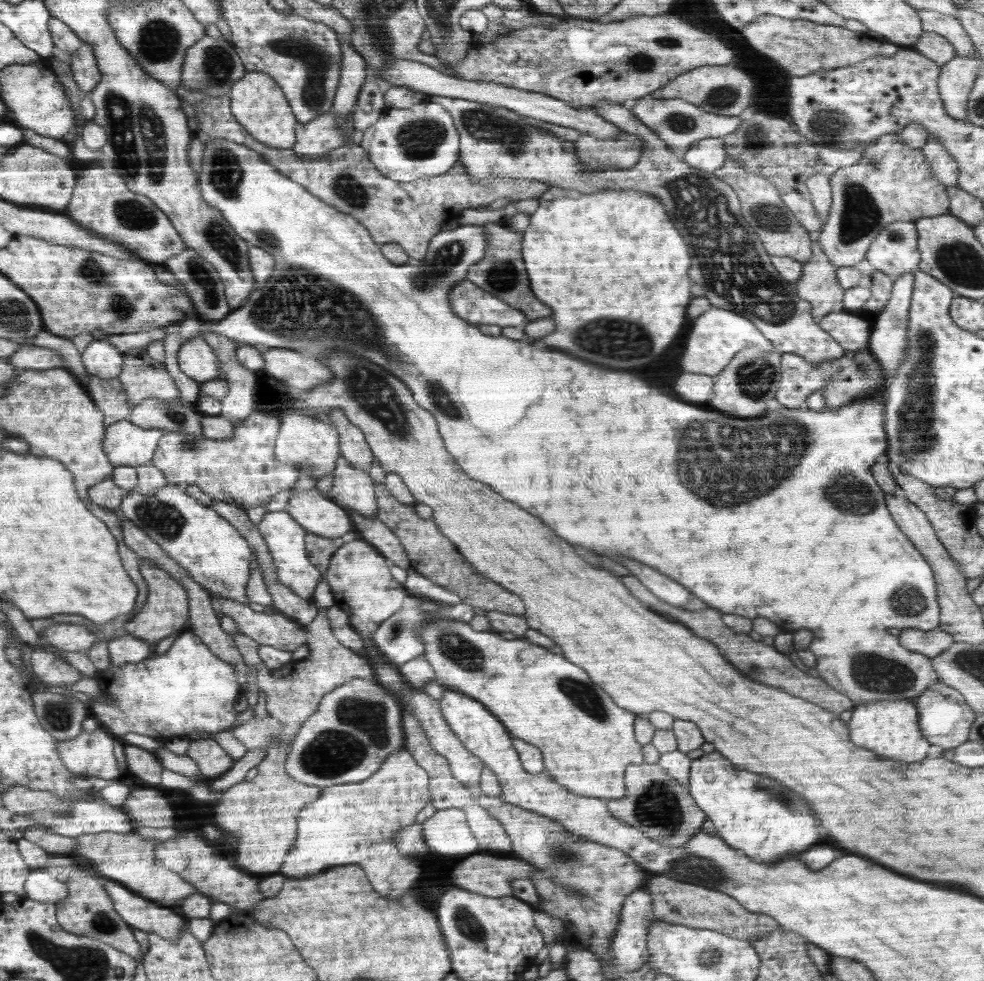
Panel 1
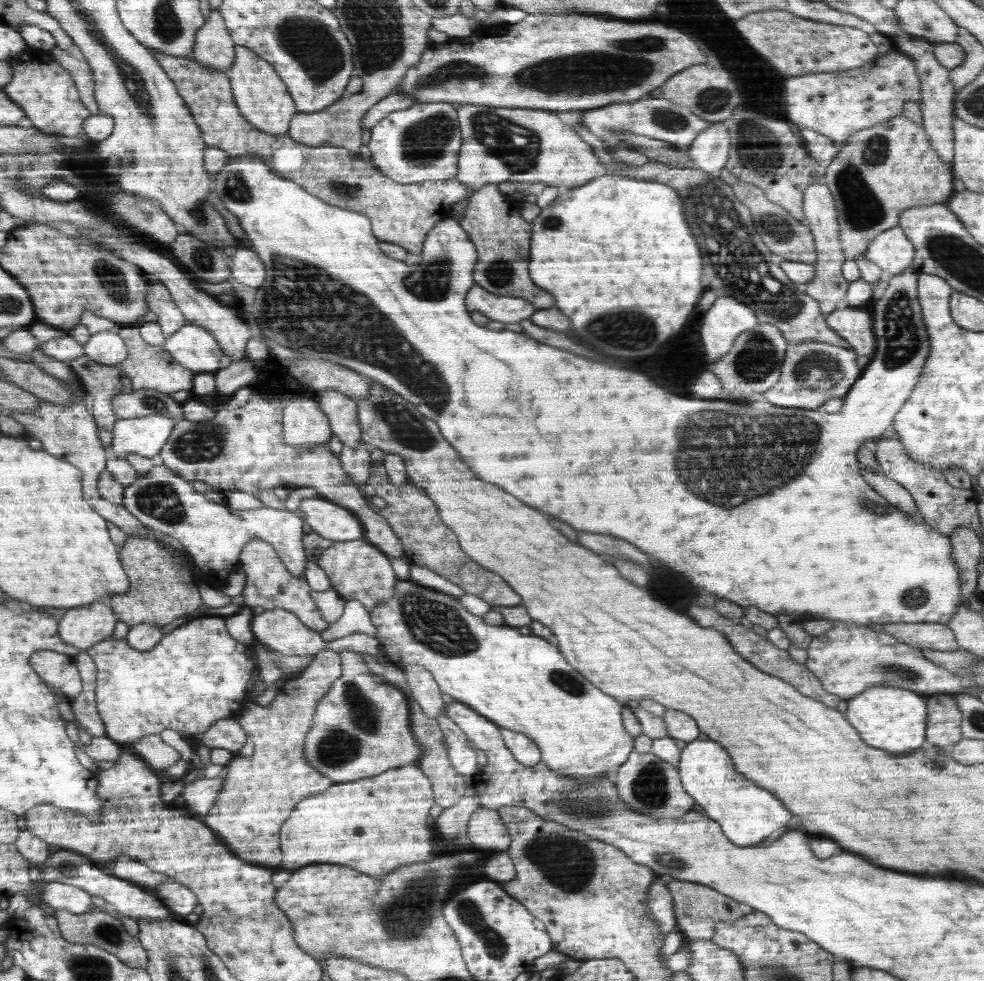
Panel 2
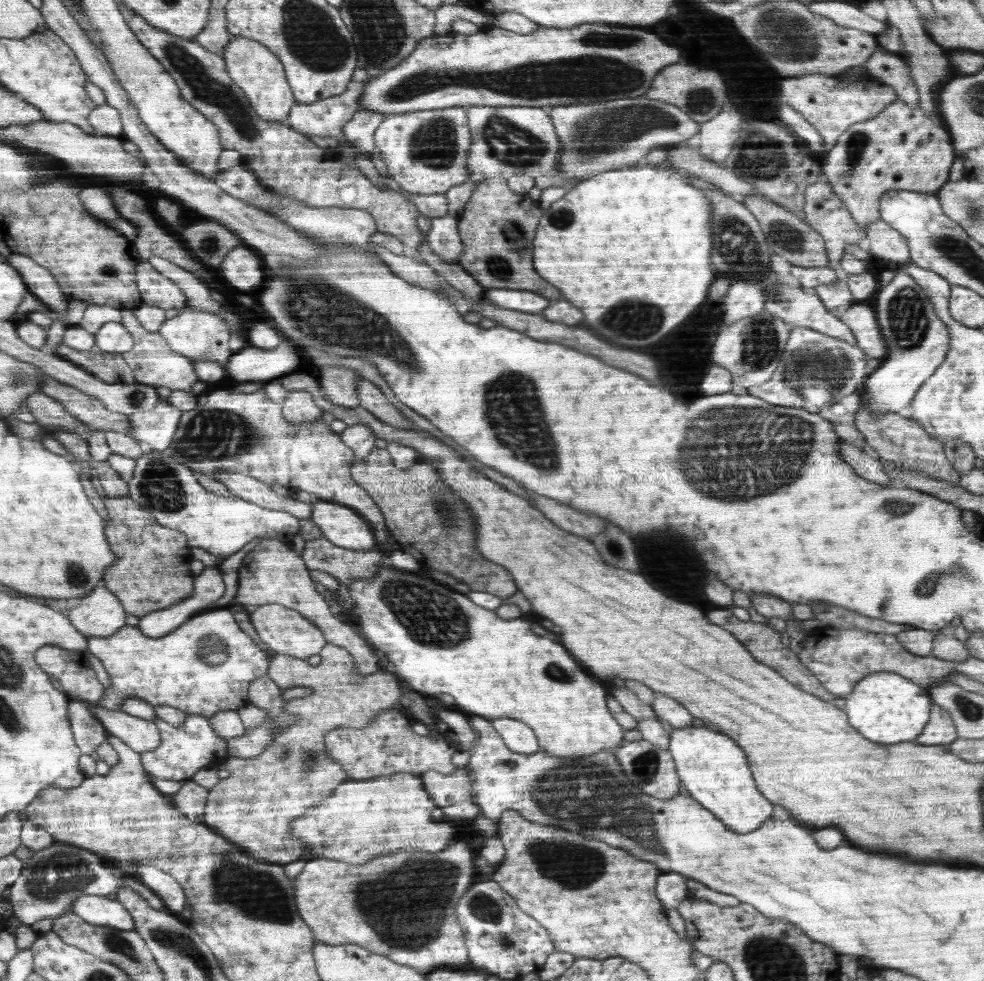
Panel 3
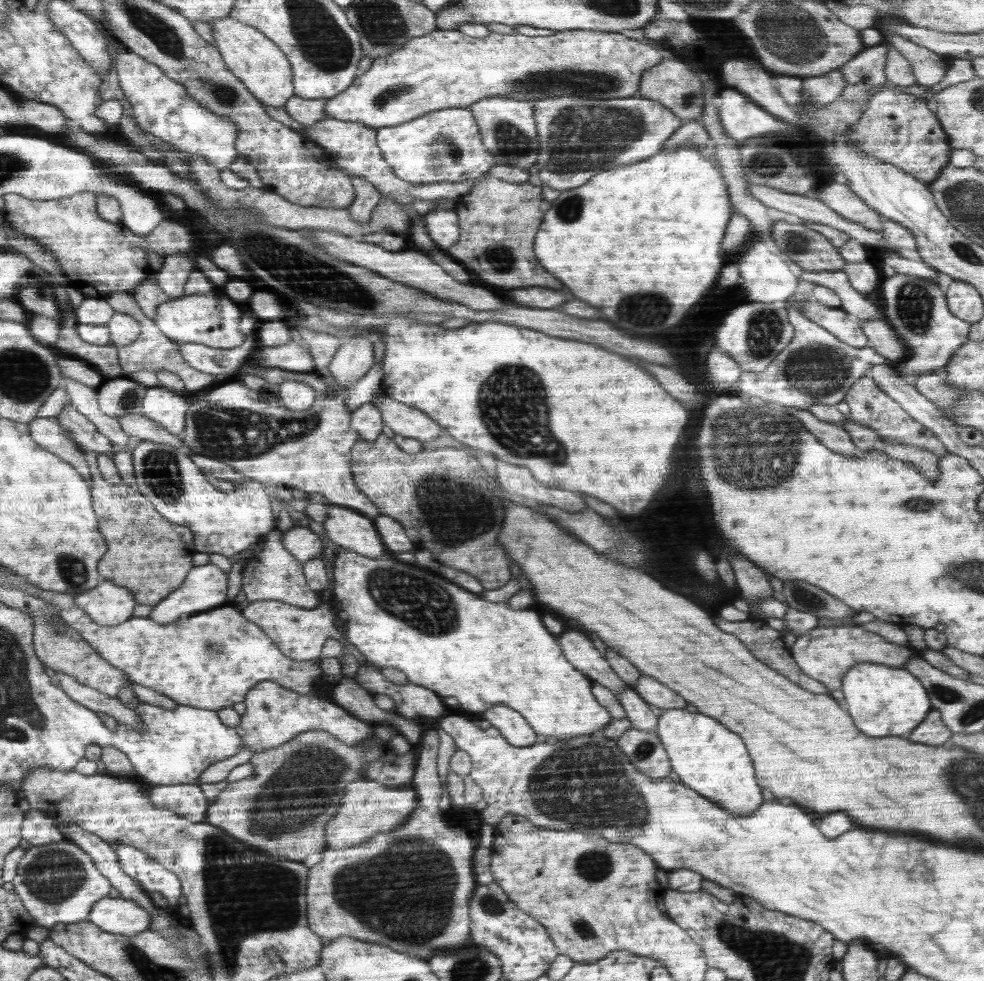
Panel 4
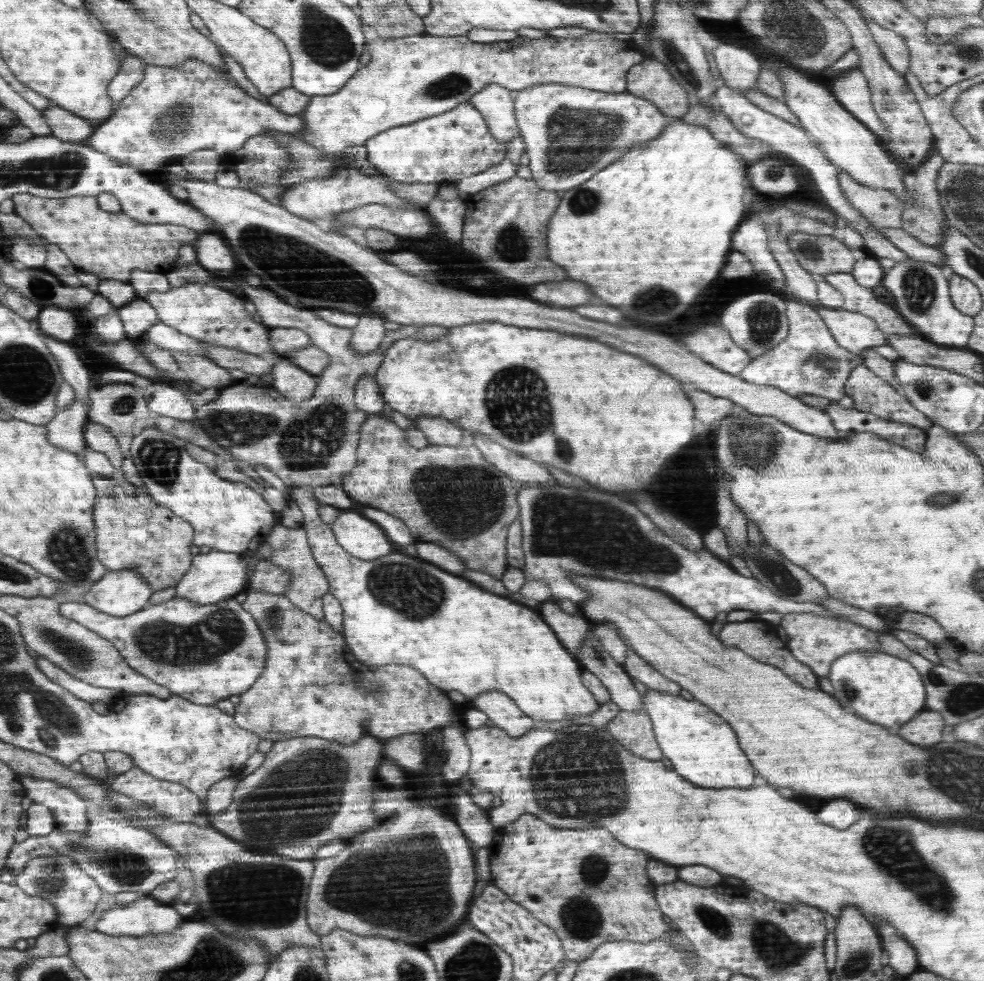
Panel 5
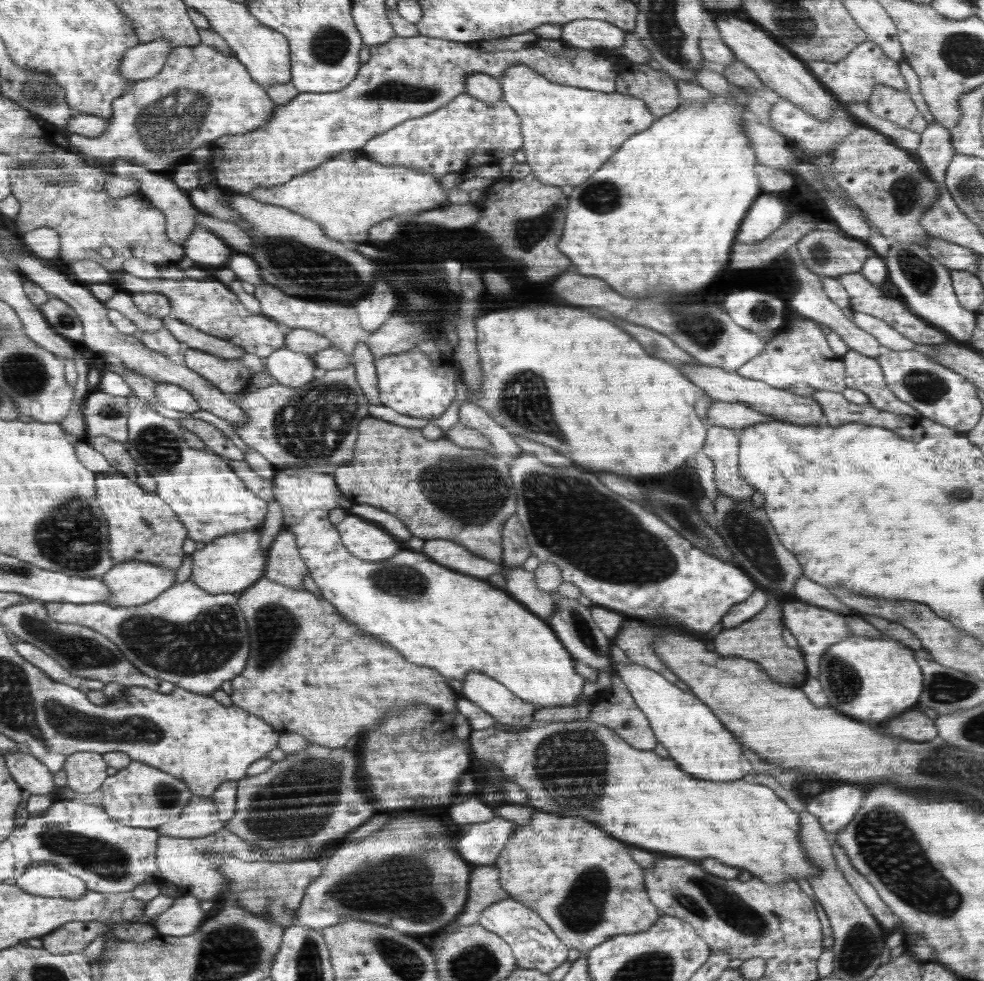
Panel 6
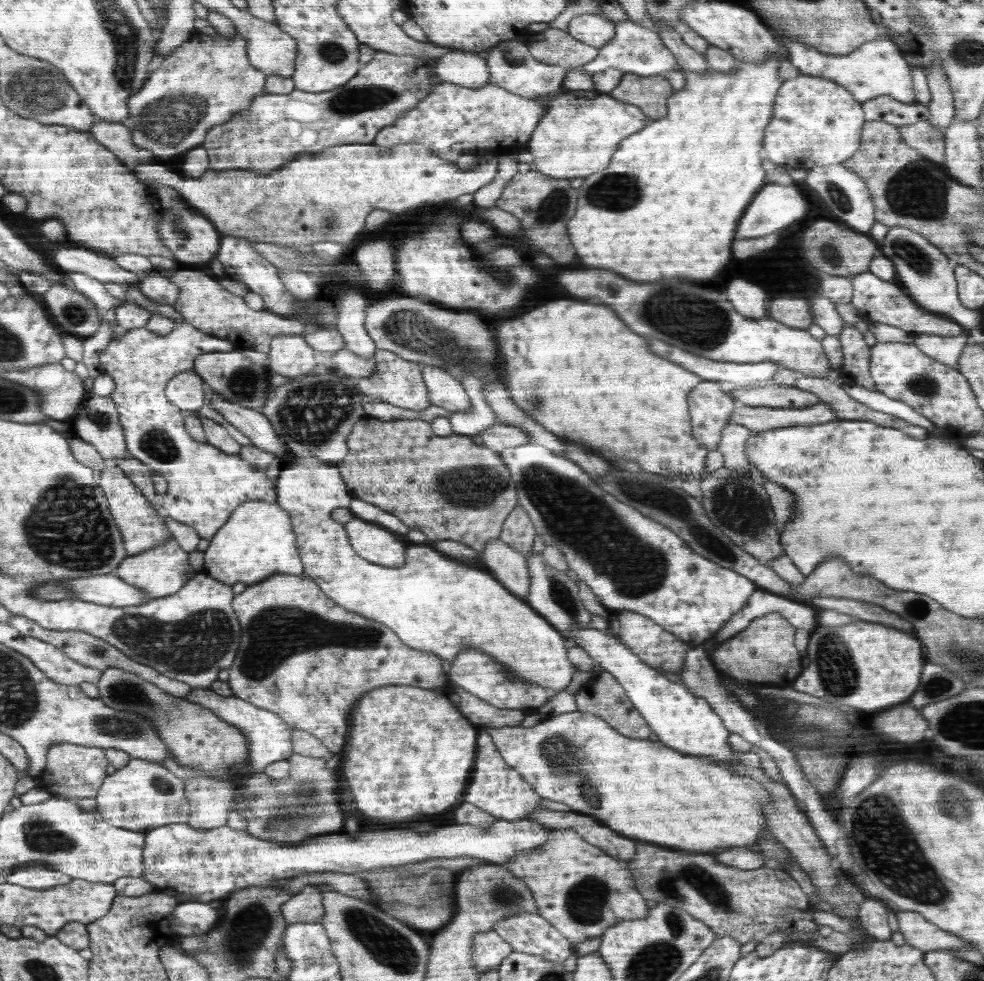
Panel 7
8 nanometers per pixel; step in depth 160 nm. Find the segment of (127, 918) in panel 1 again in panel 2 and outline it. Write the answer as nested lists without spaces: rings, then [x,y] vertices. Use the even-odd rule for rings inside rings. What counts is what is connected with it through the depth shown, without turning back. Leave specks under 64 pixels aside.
[[[53,849],[49,858],[44,863],[38,864],[38,867],[43,882],[60,882],[81,888],[91,896],[102,897],[108,902],[109,908],[115,914],[129,916],[136,922],[138,919],[148,919],[150,921],[170,919],[170,910],[166,908],[166,905],[162,906],[152,896],[152,892],[144,887],[139,887],[129,880],[110,874],[107,869],[97,866],[96,862],[82,854],[72,852],[70,849]]]

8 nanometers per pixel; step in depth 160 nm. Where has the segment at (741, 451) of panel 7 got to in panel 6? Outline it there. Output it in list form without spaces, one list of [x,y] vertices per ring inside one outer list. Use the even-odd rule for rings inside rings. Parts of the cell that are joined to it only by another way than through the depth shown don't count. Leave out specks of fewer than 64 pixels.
[[[718,425],[709,426],[707,442],[701,453],[714,462],[714,482],[718,493],[744,502],[751,498],[755,490],[740,474],[739,445],[737,430]]]

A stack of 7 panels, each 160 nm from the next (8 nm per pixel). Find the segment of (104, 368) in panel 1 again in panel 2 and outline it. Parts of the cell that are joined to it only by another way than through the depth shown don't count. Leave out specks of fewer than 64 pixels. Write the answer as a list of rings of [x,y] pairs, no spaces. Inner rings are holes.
[[[100,331],[83,344],[84,355],[108,366],[119,365],[127,357],[124,339],[116,331]]]

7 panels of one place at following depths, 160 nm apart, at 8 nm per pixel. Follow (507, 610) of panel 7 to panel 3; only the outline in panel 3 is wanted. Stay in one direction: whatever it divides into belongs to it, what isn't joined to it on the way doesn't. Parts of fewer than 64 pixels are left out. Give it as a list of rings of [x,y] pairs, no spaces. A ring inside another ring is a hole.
[[[385,566],[380,568],[376,574],[376,578],[360,579],[356,582],[352,582],[352,586],[348,588],[348,595],[354,601],[354,608],[350,608],[349,611],[344,611],[350,620],[354,621],[358,630],[362,630],[364,634],[364,640],[372,649],[376,651],[376,654],[380,655],[381,661],[385,661],[388,668],[391,668],[395,674],[401,676],[410,684],[410,689],[425,694],[450,694],[455,700],[455,708],[462,712],[472,712],[470,715],[477,715],[484,717],[488,720],[494,718],[512,718],[520,722],[524,722],[532,730],[539,739],[539,746],[543,748],[548,754],[557,756],[560,758],[569,758],[576,761],[580,761],[584,757],[595,756],[596,753],[604,751],[614,752],[619,749],[622,744],[622,736],[624,736],[624,730],[620,728],[618,721],[612,717],[610,711],[608,711],[608,705],[606,704],[606,697],[609,692],[606,685],[602,682],[594,681],[584,668],[580,668],[580,664],[576,664],[572,660],[572,656],[566,652],[564,646],[560,644],[554,644],[552,640],[548,638],[542,638],[542,636],[536,636],[532,630],[530,630],[530,620],[526,618],[516,619],[502,619],[495,614],[494,611],[485,610],[483,607],[476,606],[474,602],[465,595],[454,591],[450,587],[440,586],[440,582],[436,584],[435,579],[428,578],[419,572],[405,571],[400,569],[394,569],[392,566]]]

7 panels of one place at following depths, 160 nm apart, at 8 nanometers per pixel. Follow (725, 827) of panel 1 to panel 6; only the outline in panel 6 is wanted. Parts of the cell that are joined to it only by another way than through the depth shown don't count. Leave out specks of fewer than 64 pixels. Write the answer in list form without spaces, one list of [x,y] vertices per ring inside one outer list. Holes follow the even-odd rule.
[[[613,661],[613,670],[633,695],[640,711],[650,720],[651,729],[670,758],[684,771],[696,778],[709,781],[735,781],[749,779],[753,769],[742,746],[716,717],[716,714],[696,695],[682,685],[671,683],[663,675],[636,663]]]

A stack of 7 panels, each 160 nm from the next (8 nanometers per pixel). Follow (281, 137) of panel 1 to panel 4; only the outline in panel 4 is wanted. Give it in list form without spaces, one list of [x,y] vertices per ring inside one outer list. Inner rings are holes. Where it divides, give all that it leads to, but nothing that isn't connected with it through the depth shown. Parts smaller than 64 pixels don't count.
[[[231,16],[211,22],[215,46],[224,62],[263,106],[284,108],[294,95],[291,64],[280,47],[257,28]]]

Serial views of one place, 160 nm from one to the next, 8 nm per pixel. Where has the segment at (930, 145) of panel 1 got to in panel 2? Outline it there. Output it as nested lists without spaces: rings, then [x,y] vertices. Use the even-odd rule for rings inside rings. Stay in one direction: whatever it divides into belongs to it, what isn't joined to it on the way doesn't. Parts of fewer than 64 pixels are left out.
[[[902,34],[893,39],[896,50],[908,55],[914,62],[916,74],[920,79],[920,95],[922,95],[922,106],[920,111],[923,117],[923,128],[928,136],[928,142],[937,152],[938,158],[952,166],[954,158],[954,136],[952,134],[952,116],[954,110],[955,88],[949,75],[954,68],[958,68],[965,61],[964,49],[954,43],[936,42],[932,43],[921,37]]]

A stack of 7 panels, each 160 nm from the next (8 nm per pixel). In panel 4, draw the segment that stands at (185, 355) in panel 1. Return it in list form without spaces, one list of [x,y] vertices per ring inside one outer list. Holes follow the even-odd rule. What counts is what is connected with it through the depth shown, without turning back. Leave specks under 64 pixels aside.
[[[215,290],[210,293],[182,295],[163,302],[157,309],[153,321],[157,323],[159,330],[168,338],[178,343],[196,343],[219,349],[235,349],[244,342],[244,337],[238,332],[240,324],[240,308],[232,300],[226,300],[226,294]]]

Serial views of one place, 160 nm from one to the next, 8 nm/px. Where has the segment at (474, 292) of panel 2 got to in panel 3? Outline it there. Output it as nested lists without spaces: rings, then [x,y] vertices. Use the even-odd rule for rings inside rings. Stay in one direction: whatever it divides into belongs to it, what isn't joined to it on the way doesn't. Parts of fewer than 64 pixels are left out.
[[[486,289],[484,297],[496,306],[528,314],[540,314],[540,310],[544,310],[550,304],[548,298],[542,298],[535,292],[525,290]]]

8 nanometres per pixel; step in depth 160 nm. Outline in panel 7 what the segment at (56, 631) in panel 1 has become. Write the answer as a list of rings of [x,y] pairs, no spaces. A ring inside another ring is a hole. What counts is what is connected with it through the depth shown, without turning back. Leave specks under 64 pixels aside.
[[[172,538],[166,541],[163,545],[156,545],[155,548],[135,554],[134,556],[127,556],[118,568],[112,571],[112,575],[123,579],[123,582],[140,588],[146,596],[156,599],[164,596],[179,593],[181,589],[192,578],[195,578],[198,572],[194,571],[188,561],[189,552],[185,551],[183,547],[179,546],[179,542]]]

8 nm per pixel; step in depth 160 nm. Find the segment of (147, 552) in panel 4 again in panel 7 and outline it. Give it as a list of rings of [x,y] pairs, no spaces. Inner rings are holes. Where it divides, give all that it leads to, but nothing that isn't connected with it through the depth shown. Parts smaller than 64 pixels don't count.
[[[109,463],[108,467],[100,473],[100,486],[104,489],[107,497],[107,505],[111,509],[115,523],[123,535],[124,546],[127,549],[127,556],[148,552],[156,545],[163,545],[166,541],[172,540],[171,532],[166,528],[163,513],[158,512],[148,498],[139,490],[118,466]]]

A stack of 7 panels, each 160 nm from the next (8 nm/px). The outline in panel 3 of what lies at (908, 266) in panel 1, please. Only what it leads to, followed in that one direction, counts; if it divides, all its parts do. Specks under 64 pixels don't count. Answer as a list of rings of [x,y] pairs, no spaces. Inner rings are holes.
[[[882,220],[867,226],[869,252],[874,258],[894,263],[910,263],[909,246],[904,236]]]

